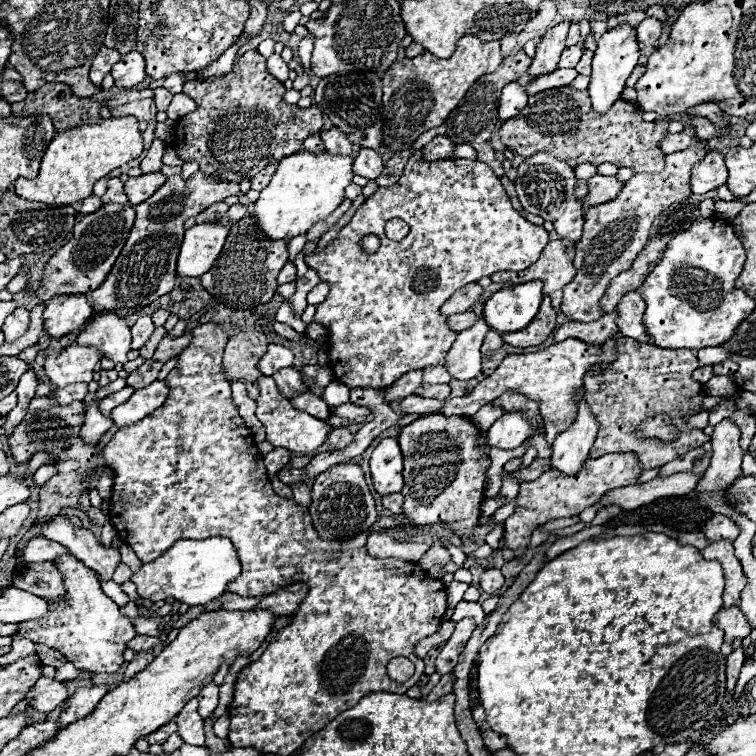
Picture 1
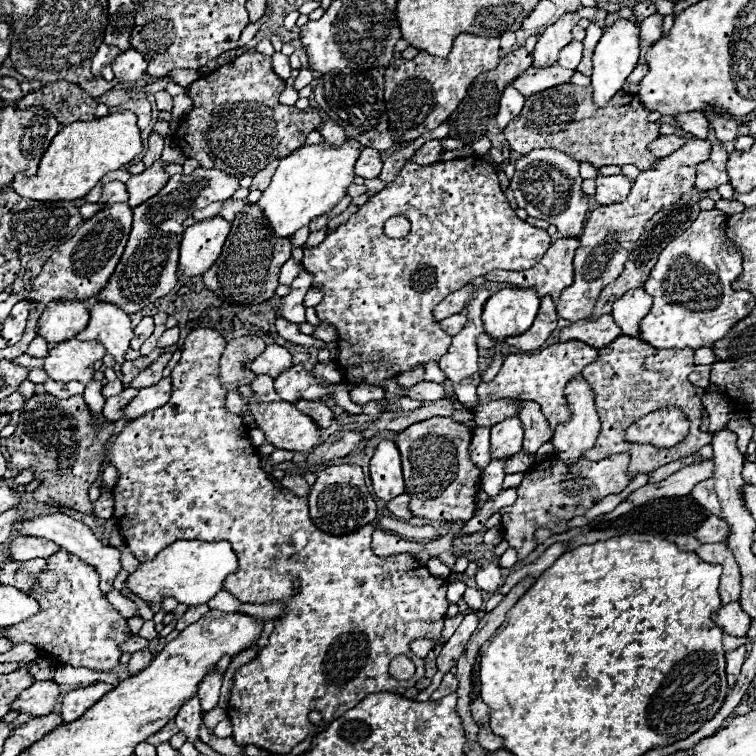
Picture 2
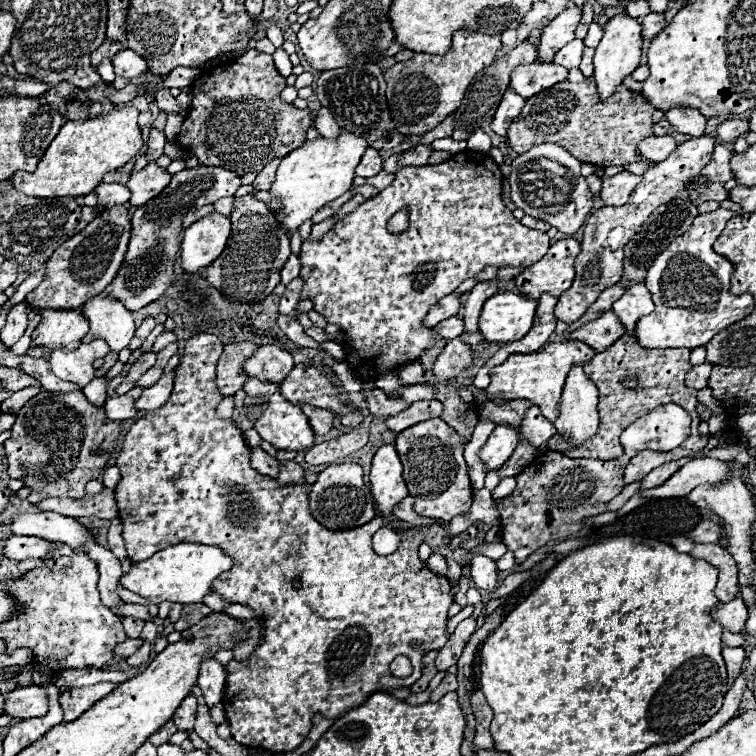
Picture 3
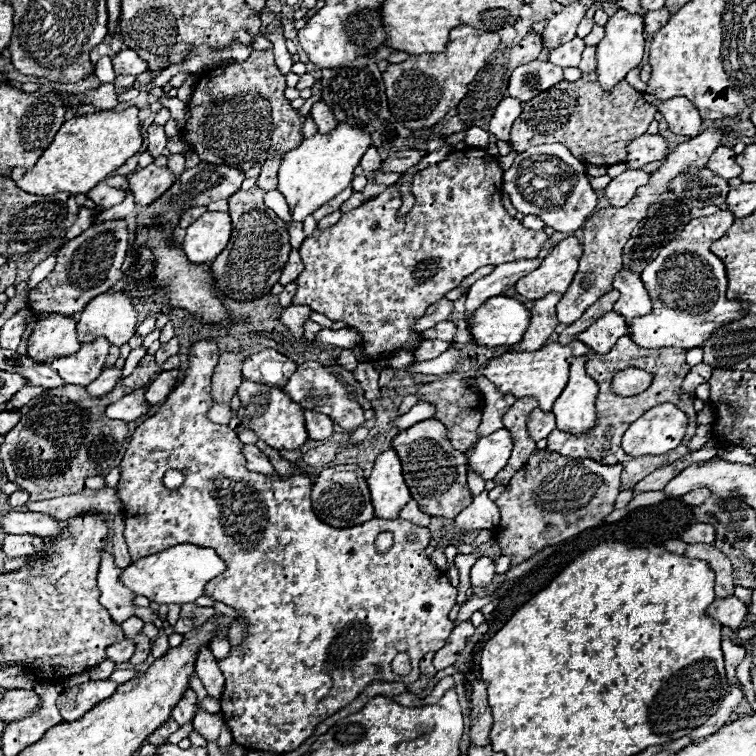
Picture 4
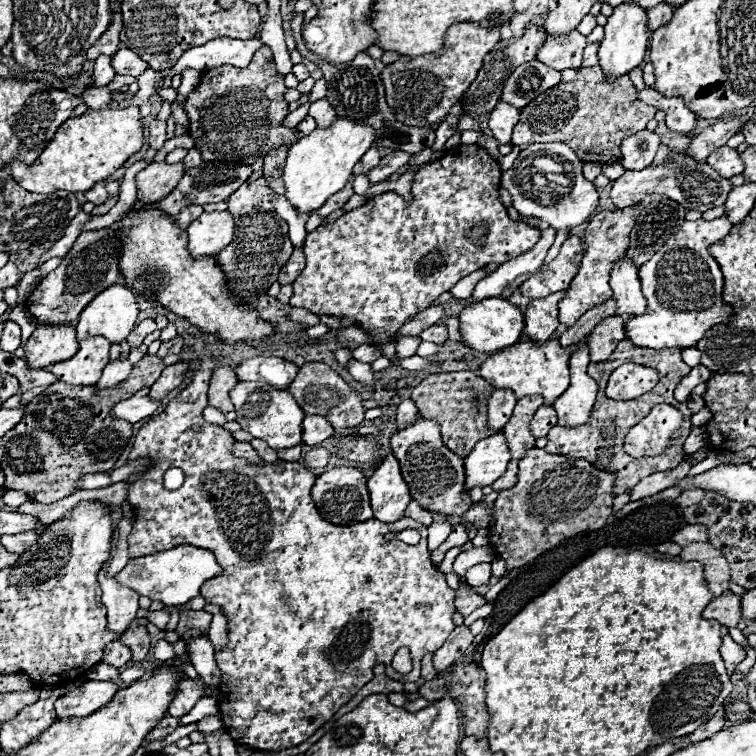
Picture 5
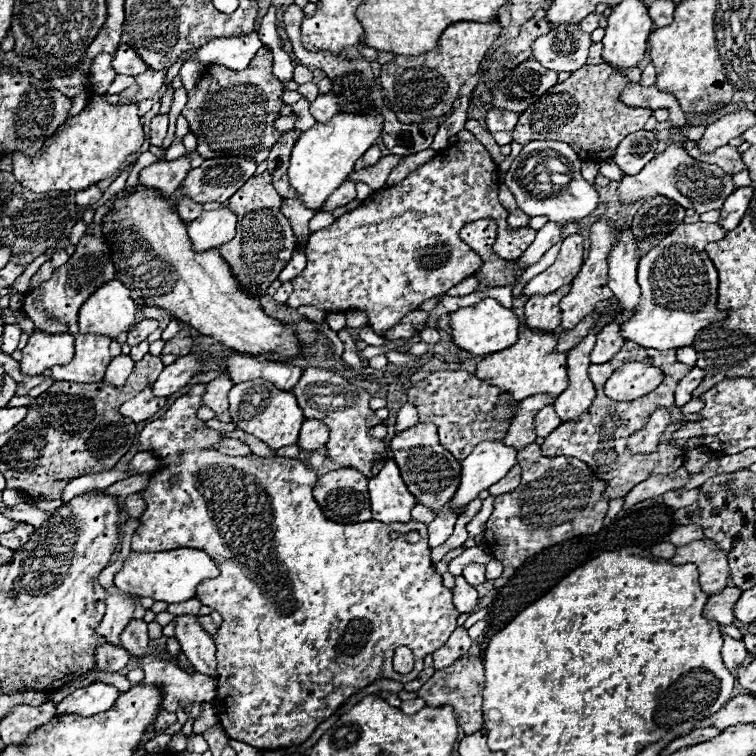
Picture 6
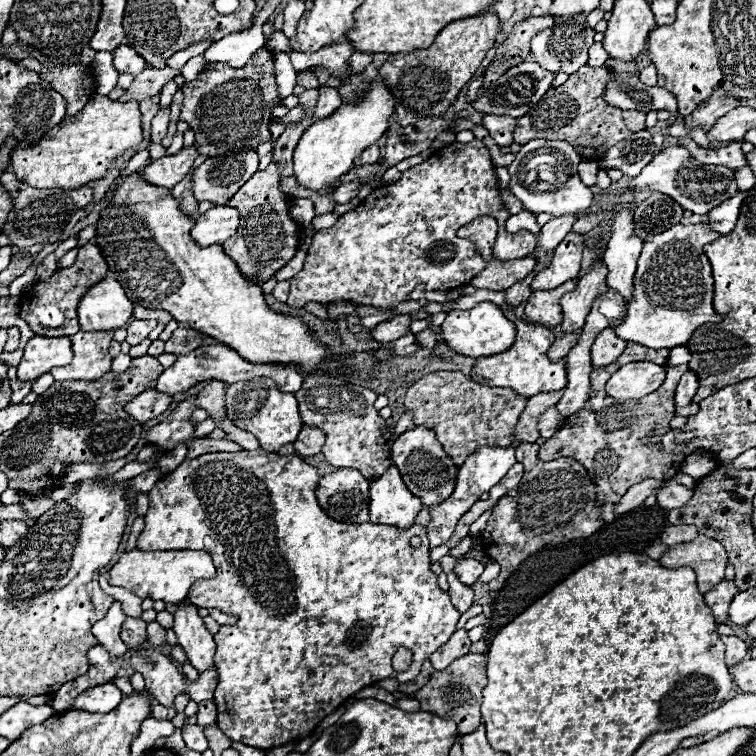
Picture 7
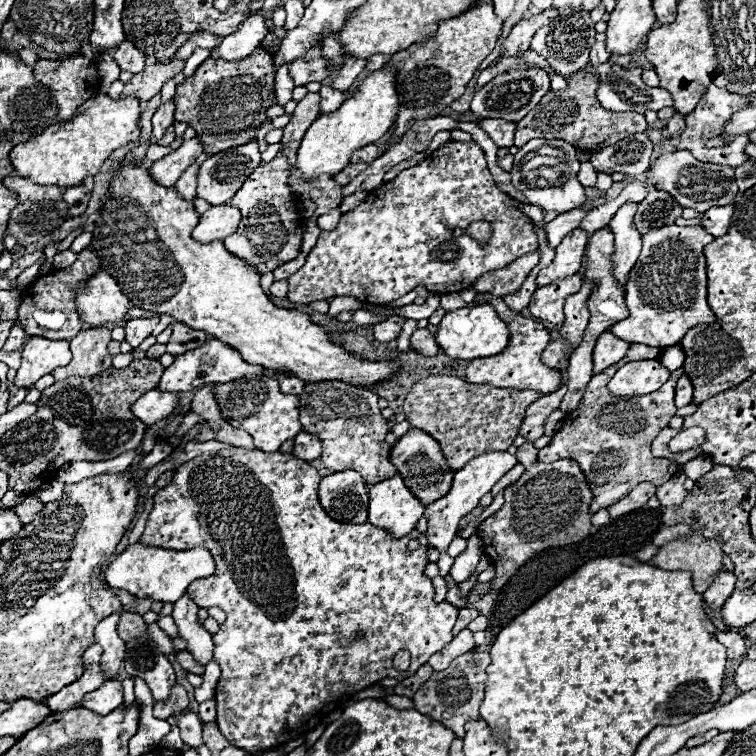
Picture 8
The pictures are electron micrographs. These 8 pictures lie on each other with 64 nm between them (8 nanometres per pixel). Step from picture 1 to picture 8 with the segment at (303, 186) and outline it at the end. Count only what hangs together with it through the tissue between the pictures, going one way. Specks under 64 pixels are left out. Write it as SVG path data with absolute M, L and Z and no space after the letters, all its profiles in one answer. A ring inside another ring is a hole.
M382 68L370 74L358 90L336 110L330 114L322 114L304 134L302 144L296 156L296 168L302 172L304 180L318 178L320 174L334 176L350 164L350 156L354 150L376 142L386 130L392 128L398 114L398 96L394 88L394 70Z

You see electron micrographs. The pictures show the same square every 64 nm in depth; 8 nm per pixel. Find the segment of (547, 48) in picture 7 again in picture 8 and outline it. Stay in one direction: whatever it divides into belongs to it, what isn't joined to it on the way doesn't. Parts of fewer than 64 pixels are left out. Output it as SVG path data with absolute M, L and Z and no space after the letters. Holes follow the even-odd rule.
M564 10L558 14L556 20L552 20L552 26L544 26L540 28L534 38L530 48L534 52L538 52L542 58L546 58L546 62L550 64L550 68L562 76L570 76L572 72L584 68L588 64L588 52L592 48L596 30L594 30L594 22L590 20L590 14L584 12L574 12L574 10Z

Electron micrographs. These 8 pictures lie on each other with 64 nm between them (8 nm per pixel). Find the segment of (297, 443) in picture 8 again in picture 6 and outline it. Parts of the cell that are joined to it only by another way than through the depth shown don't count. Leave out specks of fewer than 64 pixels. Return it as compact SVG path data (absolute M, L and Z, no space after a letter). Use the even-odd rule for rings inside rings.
M304 420L302 430L300 430L300 442L298 446L304 450L318 450L322 444L328 442L328 426L322 420Z

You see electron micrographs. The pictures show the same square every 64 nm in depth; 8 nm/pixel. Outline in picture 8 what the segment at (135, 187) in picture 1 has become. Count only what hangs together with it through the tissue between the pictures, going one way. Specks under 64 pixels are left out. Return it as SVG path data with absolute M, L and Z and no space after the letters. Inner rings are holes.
M192 138L188 142L182 142L178 150L174 150L172 154L156 160L150 166L150 176L160 186L174 186L176 180L184 174L184 170L188 166L192 166L194 160L200 154L202 154L202 146L200 146L198 138Z

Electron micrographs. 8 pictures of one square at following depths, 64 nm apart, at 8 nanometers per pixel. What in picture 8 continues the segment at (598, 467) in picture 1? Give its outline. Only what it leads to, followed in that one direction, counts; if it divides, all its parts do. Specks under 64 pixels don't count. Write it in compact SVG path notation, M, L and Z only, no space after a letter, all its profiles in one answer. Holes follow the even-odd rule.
M524 442L516 450L518 462L524 464L524 474L504 492L504 506L486 518L476 530L484 542L484 552L496 566L496 576L490 582L492 590L500 590L512 578L512 574L538 552L550 546L580 542L592 530L592 490L588 488L580 466L570 458L544 464L538 462L536 456L538 448L534 448L530 442Z

